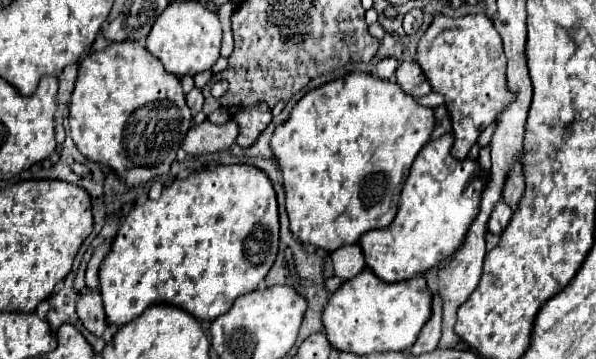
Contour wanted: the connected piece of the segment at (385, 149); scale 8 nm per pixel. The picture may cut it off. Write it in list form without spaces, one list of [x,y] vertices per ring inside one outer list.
[[[351,71],[349,75],[341,77],[341,79],[335,79],[335,81],[329,81],[309,93],[305,93],[293,107],[289,119],[279,125],[271,137],[271,149],[273,149],[273,155],[281,161],[281,171],[283,171],[283,179],[285,179],[285,195],[287,195],[287,215],[289,215],[289,227],[291,227],[291,233],[293,237],[297,237],[301,243],[309,243],[309,245],[315,245],[315,247],[321,247],[325,251],[335,251],[343,245],[349,245],[349,243],[357,243],[359,237],[371,229],[385,229],[397,215],[397,205],[399,205],[399,193],[403,189],[403,183],[409,175],[409,169],[411,169],[411,163],[413,159],[417,157],[417,153],[421,151],[421,147],[429,141],[431,137],[431,131],[435,127],[435,113],[433,109],[429,107],[423,107],[419,105],[411,95],[403,93],[403,89],[395,83],[395,81],[389,81],[389,79],[379,79],[375,75],[369,75],[369,73],[363,73],[363,71]]]

